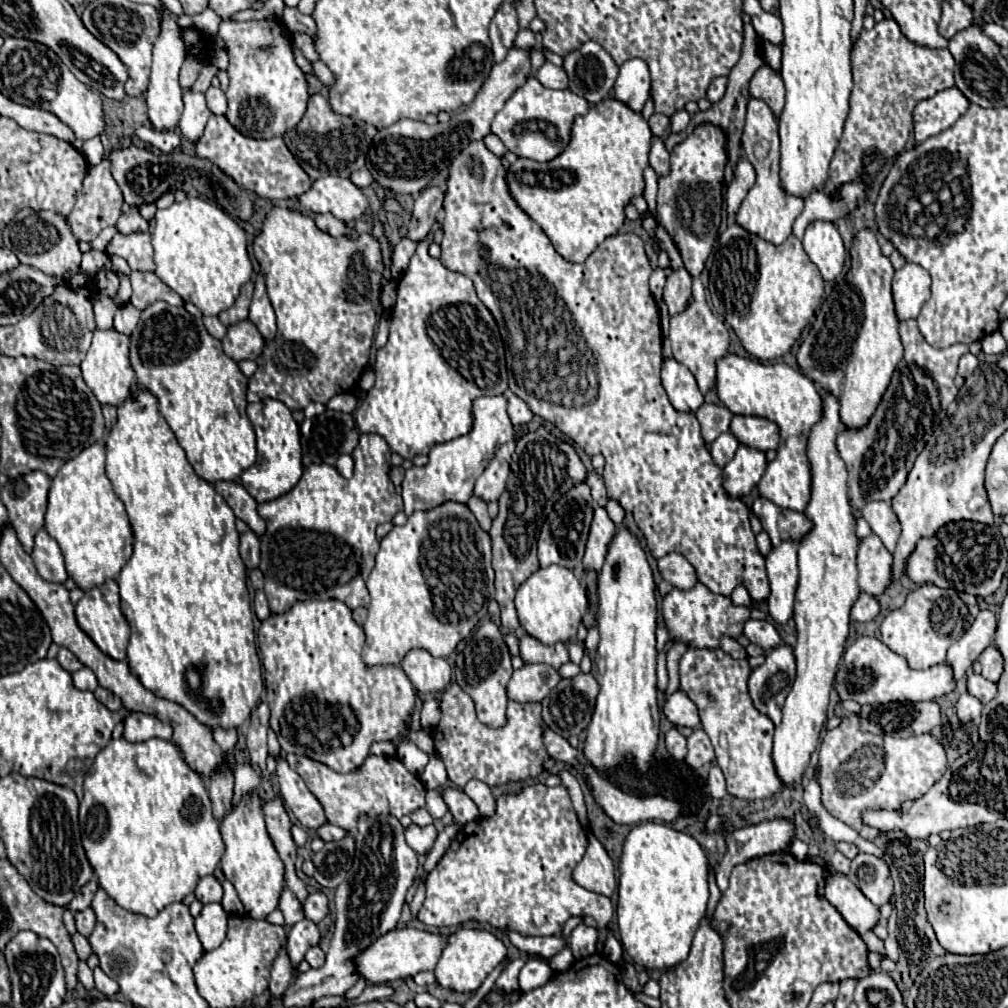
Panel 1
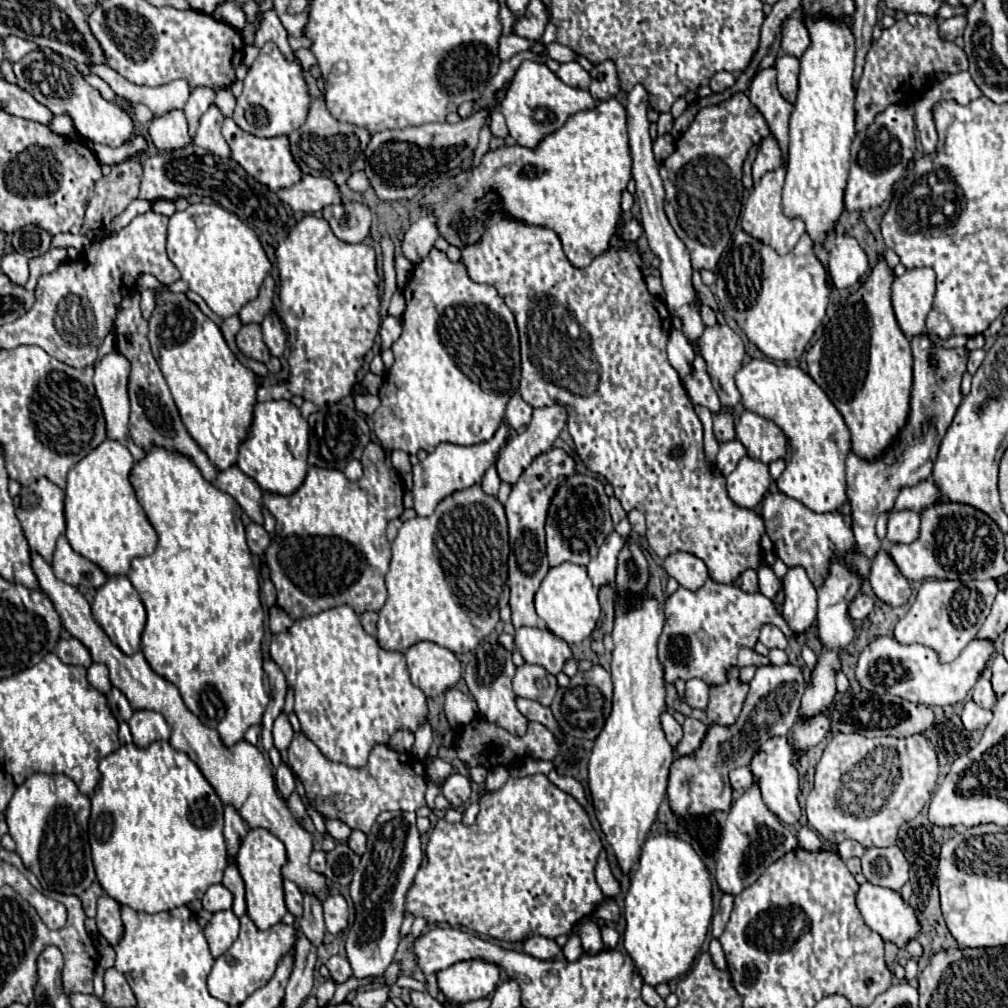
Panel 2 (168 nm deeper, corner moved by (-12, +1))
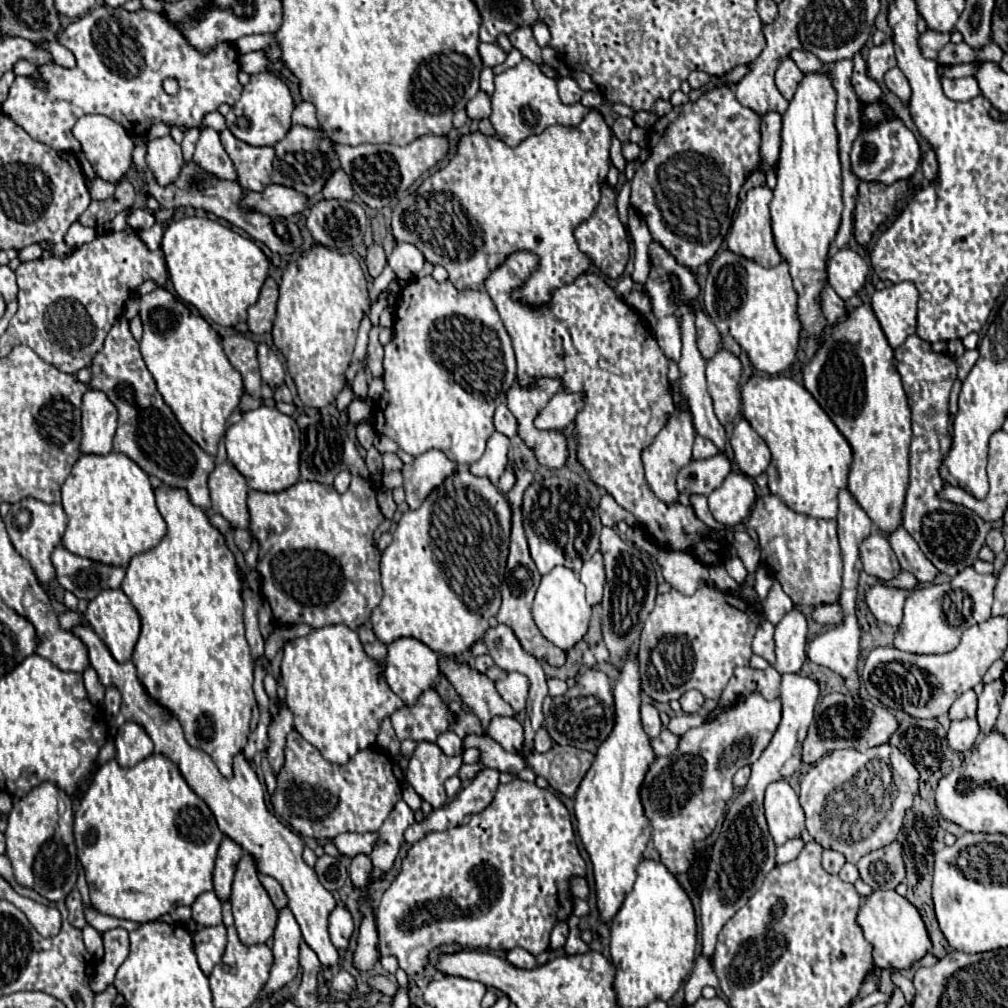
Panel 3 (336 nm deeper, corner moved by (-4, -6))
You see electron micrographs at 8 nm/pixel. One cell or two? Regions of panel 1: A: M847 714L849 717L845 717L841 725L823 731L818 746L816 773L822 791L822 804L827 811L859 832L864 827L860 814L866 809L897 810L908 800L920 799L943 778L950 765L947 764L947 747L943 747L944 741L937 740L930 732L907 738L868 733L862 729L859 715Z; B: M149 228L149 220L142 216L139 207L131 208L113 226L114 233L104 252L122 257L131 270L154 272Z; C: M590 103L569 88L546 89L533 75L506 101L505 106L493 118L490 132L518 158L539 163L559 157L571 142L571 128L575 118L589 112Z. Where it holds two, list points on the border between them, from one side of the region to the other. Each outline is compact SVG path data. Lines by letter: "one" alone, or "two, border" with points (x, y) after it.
A: one
B: two, border (114, 233), (118, 232), (126, 235), (140, 231), (147, 233)
C: one

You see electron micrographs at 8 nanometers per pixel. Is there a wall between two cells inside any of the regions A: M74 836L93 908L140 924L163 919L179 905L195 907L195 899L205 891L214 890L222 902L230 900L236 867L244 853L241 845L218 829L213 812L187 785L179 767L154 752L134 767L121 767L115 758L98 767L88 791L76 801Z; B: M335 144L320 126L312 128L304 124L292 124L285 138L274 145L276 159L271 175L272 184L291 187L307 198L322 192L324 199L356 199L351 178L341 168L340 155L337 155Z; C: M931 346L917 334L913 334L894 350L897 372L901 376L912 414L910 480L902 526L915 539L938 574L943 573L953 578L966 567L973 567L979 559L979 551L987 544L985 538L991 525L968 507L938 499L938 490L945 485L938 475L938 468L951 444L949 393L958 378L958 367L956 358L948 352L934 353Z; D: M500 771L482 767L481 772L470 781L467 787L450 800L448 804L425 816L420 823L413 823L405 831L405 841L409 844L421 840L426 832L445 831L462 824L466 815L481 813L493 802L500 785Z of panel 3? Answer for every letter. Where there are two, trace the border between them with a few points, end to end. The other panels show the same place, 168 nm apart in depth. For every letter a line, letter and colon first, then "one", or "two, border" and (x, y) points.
A: two, border (224, 835), (218, 844), (212, 871), (212, 885), (214, 889)
B: two, border (341, 169), (338, 169), (327, 180), (322, 191)
C: one
D: one

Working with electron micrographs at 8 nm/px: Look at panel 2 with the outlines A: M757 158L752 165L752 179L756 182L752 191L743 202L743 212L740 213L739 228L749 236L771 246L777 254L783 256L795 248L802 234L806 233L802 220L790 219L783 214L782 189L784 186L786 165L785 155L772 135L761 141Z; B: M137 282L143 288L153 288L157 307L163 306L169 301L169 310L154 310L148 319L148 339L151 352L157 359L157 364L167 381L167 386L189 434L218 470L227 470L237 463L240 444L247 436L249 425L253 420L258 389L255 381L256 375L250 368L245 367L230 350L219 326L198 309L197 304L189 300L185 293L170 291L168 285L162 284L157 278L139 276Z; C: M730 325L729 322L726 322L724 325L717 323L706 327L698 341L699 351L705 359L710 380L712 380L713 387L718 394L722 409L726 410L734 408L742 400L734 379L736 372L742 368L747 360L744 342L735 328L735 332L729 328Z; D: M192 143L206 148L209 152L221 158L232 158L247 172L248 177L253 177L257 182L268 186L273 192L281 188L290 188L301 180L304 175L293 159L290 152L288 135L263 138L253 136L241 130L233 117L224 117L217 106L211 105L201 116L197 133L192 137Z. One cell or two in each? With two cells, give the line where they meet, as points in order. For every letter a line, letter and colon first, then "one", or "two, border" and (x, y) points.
A: two, border (784, 164), (775, 169), (768, 170), (757, 182)
B: one
C: one
D: two, border (224, 117), (221, 132), (230, 149), (230, 157)

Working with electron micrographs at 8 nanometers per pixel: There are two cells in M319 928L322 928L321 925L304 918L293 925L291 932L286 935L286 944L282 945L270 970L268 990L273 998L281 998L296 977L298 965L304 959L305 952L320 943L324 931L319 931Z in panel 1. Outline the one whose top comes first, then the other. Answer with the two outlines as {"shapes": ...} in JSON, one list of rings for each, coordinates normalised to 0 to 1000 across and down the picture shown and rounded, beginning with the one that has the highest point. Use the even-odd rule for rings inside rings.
{"shapes":[[[[302,911],[291,918],[289,925],[284,928],[284,943],[293,964],[296,963],[296,957],[302,951],[306,940],[317,936],[321,924],[316,924],[316,921],[319,921],[318,918]]],[[[281,937],[268,962],[267,985],[271,990],[279,990],[281,984],[294,969],[293,960],[285,947],[284,937]]]]}

